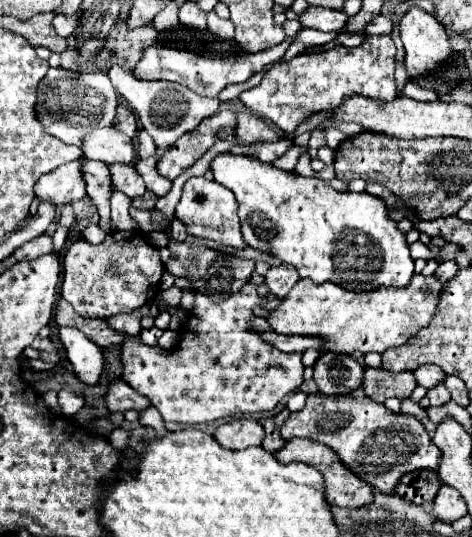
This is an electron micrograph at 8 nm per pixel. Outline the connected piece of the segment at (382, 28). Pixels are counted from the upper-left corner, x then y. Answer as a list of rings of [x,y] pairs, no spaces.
[[[375,16],[371,20],[371,24],[365,24],[365,32],[367,34],[389,34],[391,32],[391,20],[387,20],[385,16]]]

